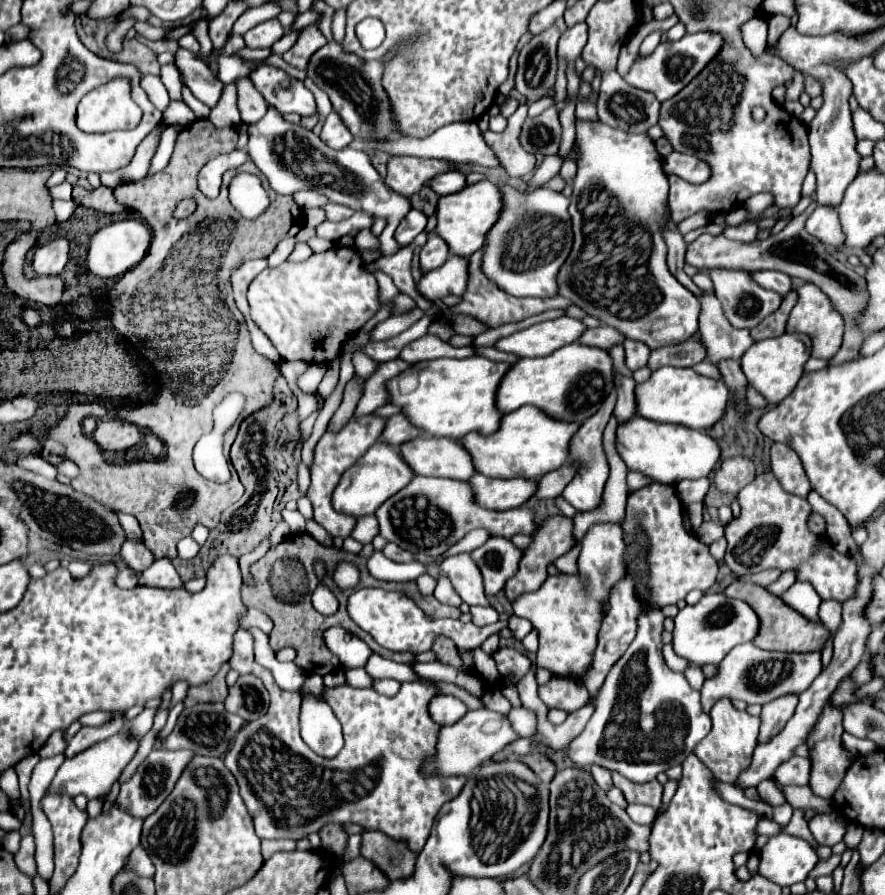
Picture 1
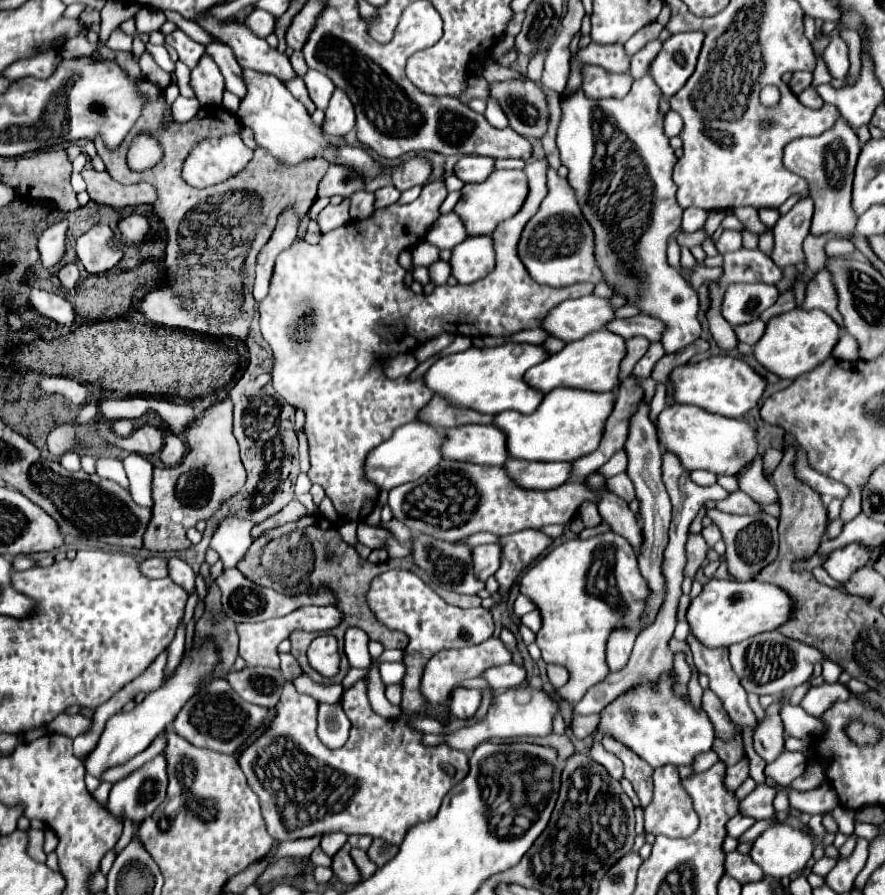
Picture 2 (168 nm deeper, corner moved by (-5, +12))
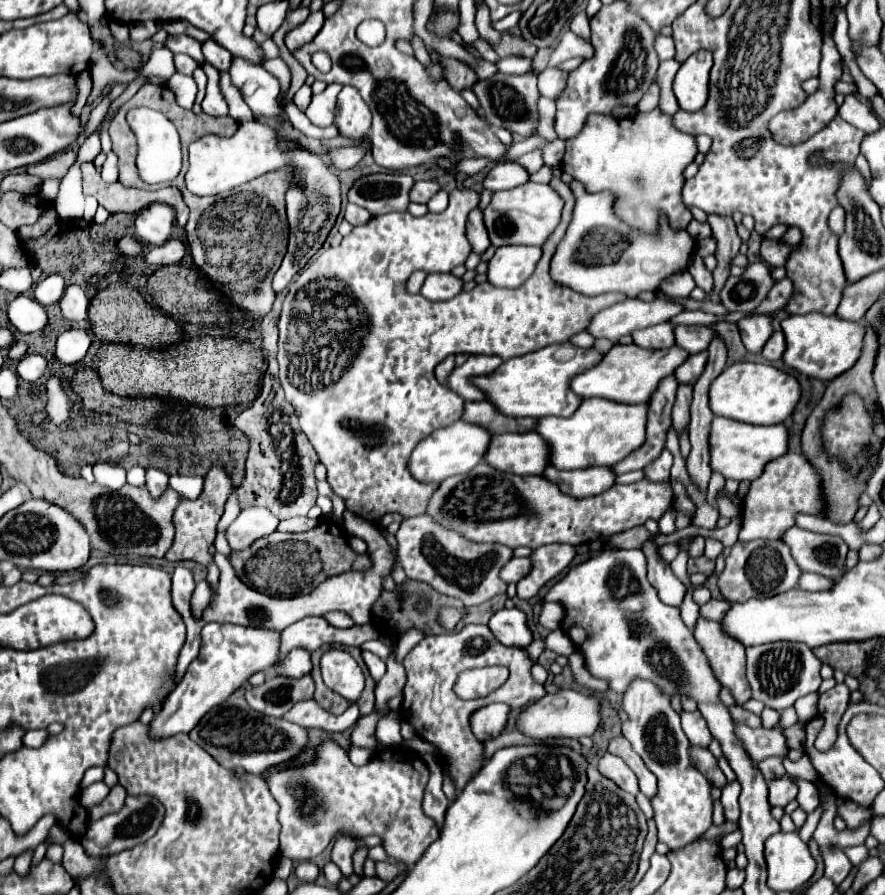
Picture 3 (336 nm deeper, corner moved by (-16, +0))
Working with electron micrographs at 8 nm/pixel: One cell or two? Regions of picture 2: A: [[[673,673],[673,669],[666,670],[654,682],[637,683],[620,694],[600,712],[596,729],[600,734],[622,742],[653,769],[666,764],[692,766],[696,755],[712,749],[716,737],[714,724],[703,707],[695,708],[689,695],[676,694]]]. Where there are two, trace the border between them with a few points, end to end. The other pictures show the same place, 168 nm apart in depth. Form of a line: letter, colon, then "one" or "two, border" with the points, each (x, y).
A: one

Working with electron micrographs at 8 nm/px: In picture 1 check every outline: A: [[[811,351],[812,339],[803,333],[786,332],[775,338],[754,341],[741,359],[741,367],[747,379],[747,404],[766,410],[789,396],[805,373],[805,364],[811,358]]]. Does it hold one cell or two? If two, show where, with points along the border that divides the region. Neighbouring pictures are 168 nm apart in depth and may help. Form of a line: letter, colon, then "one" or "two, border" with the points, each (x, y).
A: two, border (747, 383), (759, 393), (770, 405)

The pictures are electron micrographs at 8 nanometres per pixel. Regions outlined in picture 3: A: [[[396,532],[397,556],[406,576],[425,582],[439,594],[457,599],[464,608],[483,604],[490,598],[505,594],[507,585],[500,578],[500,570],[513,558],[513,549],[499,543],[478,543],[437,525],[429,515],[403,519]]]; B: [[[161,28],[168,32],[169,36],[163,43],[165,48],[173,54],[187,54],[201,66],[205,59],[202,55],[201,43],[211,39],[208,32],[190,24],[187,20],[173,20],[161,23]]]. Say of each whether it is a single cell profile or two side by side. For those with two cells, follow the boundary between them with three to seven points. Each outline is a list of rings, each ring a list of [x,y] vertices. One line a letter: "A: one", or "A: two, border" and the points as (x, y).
A: one
B: two, border (169, 35), (185, 33), (193, 36), (200, 43)

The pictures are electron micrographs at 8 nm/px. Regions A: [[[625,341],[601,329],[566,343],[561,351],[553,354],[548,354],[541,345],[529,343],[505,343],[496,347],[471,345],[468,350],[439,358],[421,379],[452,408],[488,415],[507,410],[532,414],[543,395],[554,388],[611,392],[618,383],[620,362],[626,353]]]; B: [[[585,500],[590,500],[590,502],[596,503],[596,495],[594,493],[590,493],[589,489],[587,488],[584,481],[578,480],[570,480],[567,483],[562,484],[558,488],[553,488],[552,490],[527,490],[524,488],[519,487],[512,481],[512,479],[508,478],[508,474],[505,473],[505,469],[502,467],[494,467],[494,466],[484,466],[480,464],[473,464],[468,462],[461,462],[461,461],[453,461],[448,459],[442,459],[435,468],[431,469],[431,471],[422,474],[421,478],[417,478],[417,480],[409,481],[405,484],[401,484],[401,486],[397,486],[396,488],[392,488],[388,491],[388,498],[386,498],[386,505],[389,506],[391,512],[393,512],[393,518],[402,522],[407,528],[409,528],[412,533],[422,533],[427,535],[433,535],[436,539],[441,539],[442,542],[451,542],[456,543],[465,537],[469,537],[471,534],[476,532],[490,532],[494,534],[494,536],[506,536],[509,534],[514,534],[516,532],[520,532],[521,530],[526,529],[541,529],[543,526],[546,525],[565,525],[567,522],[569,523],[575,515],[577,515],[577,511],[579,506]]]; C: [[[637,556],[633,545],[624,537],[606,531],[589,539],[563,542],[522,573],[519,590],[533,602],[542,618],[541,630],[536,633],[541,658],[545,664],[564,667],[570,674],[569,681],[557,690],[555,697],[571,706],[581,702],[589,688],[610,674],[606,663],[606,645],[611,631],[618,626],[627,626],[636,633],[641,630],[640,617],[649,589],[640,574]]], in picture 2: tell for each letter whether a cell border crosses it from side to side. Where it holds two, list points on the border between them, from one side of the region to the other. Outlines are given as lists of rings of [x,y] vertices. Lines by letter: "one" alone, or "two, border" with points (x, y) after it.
A: two, border (549, 354), (523, 375), (523, 379), (530, 386), (543, 394)
B: one
C: one

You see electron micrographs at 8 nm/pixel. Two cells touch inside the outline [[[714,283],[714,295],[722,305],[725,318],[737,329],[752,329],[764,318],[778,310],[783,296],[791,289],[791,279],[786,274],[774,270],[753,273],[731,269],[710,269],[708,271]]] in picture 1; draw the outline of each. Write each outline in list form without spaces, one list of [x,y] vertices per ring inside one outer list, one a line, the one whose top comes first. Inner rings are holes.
[[[710,269],[708,271],[711,281],[714,283],[714,295],[722,305],[725,318],[737,329],[752,329],[760,324],[764,318],[778,310],[783,296],[772,293],[771,290],[763,290],[752,281],[749,272],[731,269]]]
[[[774,270],[756,271],[750,274],[752,281],[763,290],[771,290],[772,293],[784,296],[791,289],[791,279],[786,274]]]

